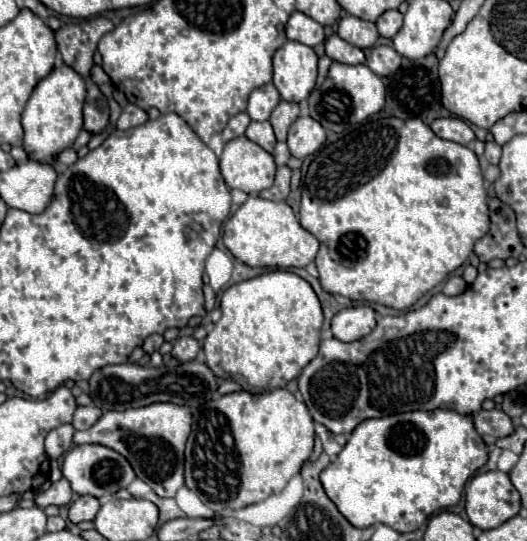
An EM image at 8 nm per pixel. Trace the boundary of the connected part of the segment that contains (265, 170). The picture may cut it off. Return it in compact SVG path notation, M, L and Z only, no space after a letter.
M245 135L225 143L219 169L229 189L239 189L249 195L271 187L275 179L273 155Z

